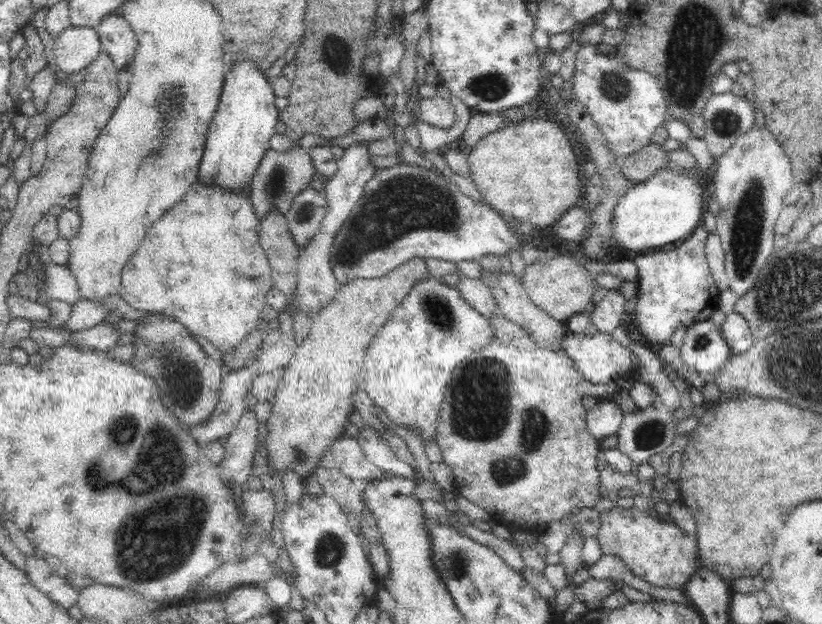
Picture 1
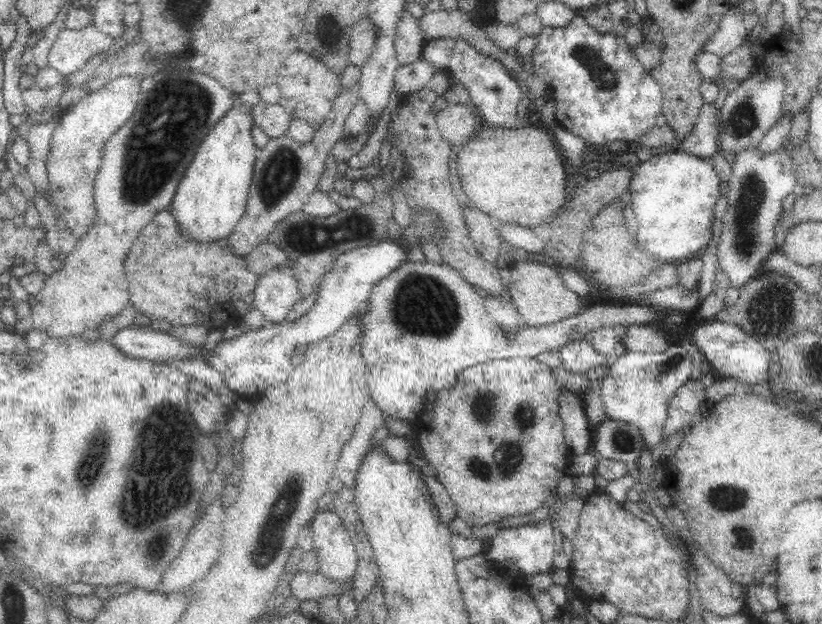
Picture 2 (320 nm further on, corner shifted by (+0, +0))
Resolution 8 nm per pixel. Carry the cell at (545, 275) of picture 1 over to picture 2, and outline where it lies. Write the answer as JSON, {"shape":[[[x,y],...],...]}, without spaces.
{"shape":[[[527,261],[512,266],[508,269],[508,273],[511,278],[508,286],[508,299],[518,314],[524,318],[523,324],[528,327],[551,325],[577,315],[583,310],[580,297],[566,289],[564,282],[553,267],[549,268],[540,263]]]}

